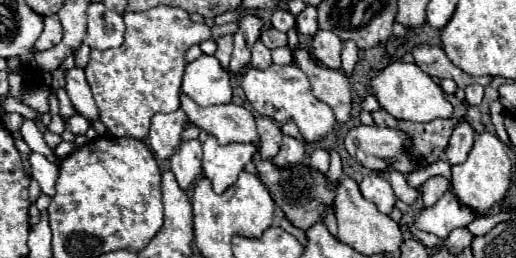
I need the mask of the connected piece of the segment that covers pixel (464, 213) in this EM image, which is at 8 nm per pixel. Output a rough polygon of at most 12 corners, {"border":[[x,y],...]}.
{"border":[[452,193],[418,215],[416,229],[446,239],[480,215]]}

